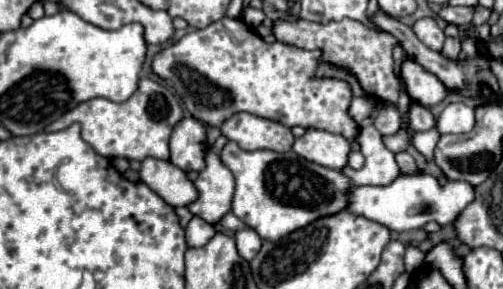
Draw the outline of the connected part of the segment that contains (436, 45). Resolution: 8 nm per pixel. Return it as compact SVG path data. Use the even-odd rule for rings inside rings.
M422 18L422 20L418 20L416 24L414 24L414 34L418 36L418 40L422 42L422 44L426 44L428 48L432 48L432 50L442 50L442 44L444 44L444 32L442 32L442 28L436 24L436 20L434 18Z

